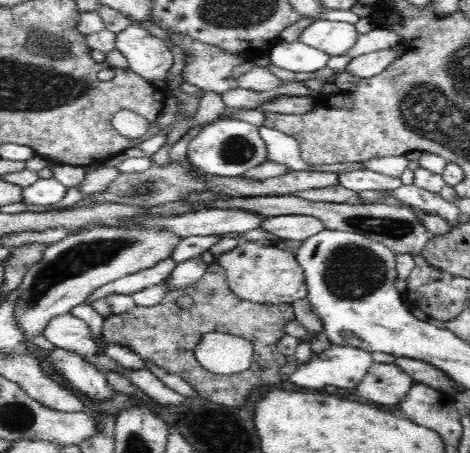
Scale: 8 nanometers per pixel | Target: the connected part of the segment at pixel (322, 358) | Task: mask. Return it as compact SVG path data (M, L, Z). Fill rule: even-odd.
M331 345L320 354L312 355L307 363L298 363L297 369L287 379L299 389L322 389L329 387L337 390L348 388L351 391L357 387L374 363L370 351L364 351L349 345Z

